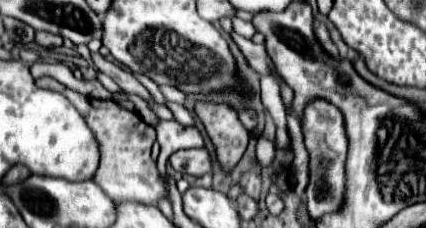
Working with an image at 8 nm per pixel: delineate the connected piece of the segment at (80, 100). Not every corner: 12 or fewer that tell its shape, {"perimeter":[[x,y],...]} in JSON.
{"perimeter":[[64,94],[102,146],[94,180],[114,202],[166,198],[156,130],[114,100]]}

